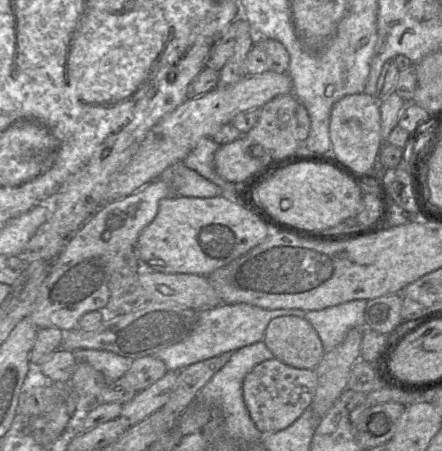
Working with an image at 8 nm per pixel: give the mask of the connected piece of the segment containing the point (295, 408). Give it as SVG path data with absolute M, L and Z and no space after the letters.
M277 358L256 365L243 380L243 399L251 419L264 433L274 433L290 426L310 407L317 387L315 369L295 368Z

